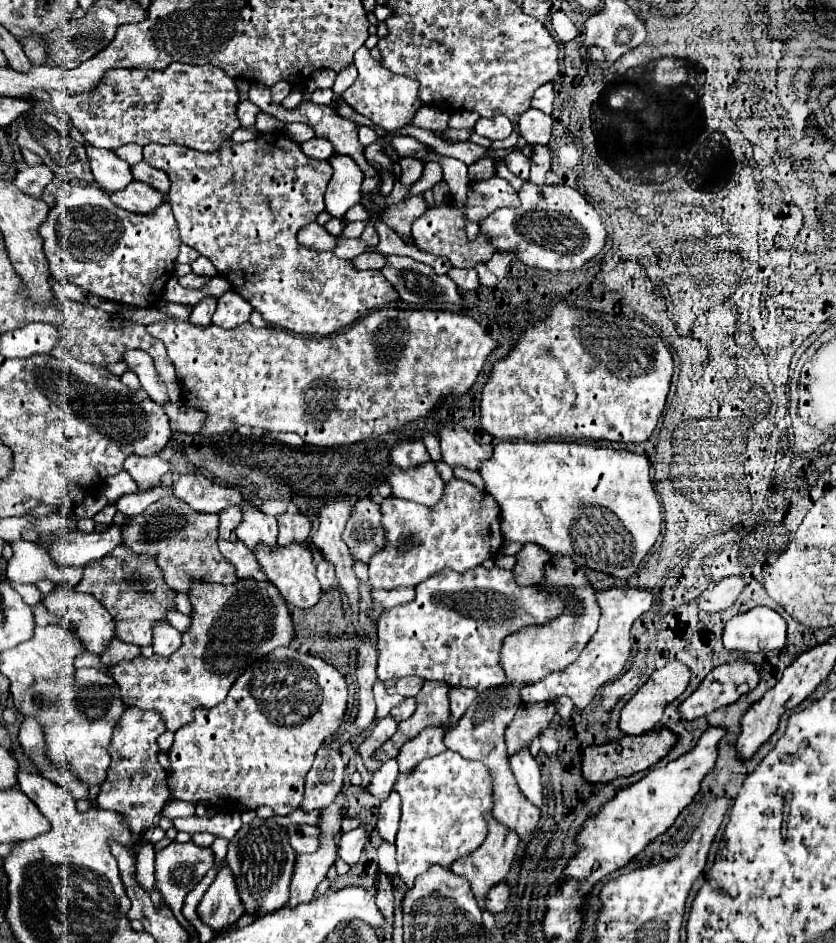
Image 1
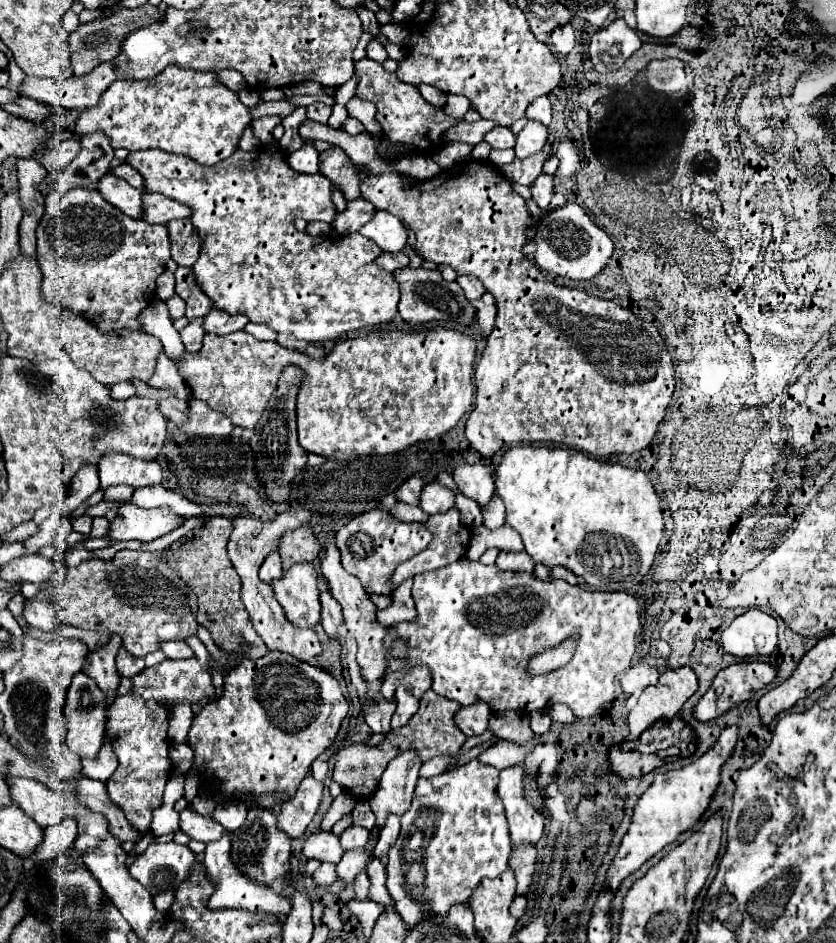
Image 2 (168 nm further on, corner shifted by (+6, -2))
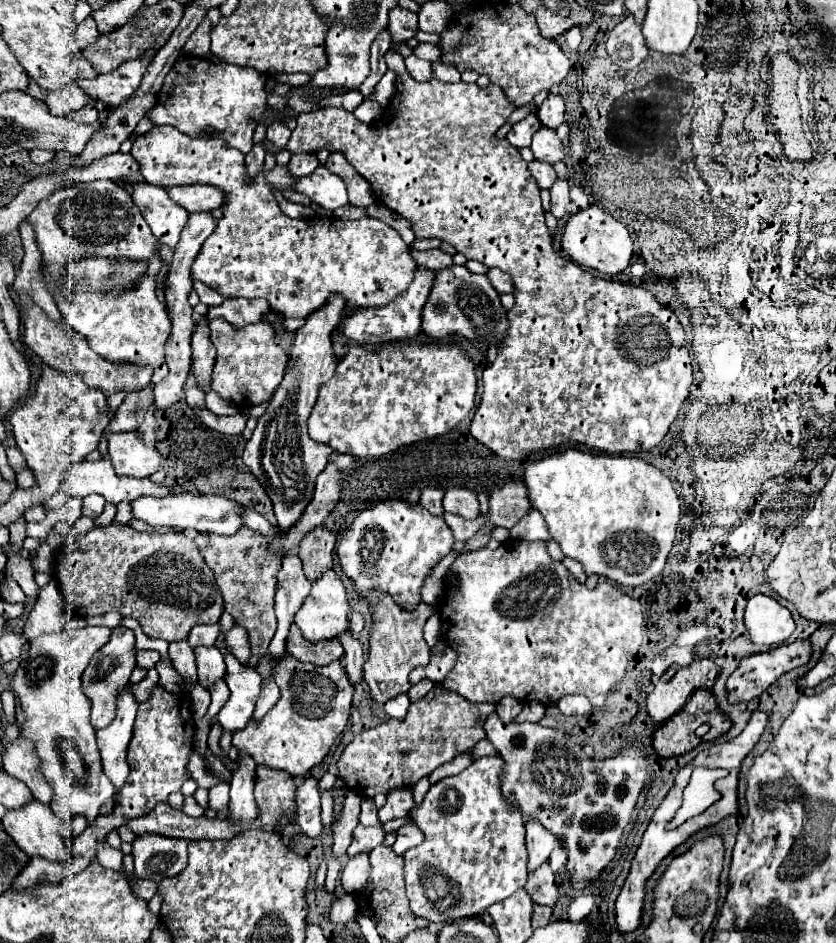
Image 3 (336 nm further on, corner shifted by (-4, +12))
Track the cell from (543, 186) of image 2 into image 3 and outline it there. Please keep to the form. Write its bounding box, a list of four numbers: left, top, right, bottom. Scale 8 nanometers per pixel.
[550,180,570,220]

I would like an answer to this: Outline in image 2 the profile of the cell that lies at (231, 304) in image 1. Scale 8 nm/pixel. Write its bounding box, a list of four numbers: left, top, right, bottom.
[204,308,248,336]

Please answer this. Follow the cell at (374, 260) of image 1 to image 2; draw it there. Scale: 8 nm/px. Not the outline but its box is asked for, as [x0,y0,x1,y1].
[376,252,408,272]

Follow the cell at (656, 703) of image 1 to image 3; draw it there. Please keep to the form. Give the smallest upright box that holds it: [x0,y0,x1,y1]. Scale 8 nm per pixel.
[648,658,716,724]

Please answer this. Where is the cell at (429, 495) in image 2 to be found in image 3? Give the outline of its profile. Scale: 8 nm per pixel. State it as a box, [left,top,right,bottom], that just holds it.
[444,488,480,520]

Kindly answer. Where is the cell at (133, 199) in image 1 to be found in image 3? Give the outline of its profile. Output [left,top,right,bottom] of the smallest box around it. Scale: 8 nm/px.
[168,184,226,214]

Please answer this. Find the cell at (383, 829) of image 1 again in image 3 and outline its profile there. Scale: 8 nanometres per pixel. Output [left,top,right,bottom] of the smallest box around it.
[394,824,424,854]

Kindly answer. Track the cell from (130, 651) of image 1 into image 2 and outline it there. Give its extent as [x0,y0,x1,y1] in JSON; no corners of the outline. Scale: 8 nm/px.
[116,648,144,676]

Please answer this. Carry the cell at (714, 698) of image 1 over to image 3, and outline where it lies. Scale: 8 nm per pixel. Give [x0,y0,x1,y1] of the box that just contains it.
[726,640,812,704]

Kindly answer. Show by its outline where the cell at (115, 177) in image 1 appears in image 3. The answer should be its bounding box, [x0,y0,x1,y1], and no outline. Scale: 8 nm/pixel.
[132,182,188,248]

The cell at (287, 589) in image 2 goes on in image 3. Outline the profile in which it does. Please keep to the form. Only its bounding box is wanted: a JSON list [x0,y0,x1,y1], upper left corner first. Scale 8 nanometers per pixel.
[296,570,350,644]

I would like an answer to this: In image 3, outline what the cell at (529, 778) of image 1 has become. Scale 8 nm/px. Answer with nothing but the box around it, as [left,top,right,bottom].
[404,756,554,922]

